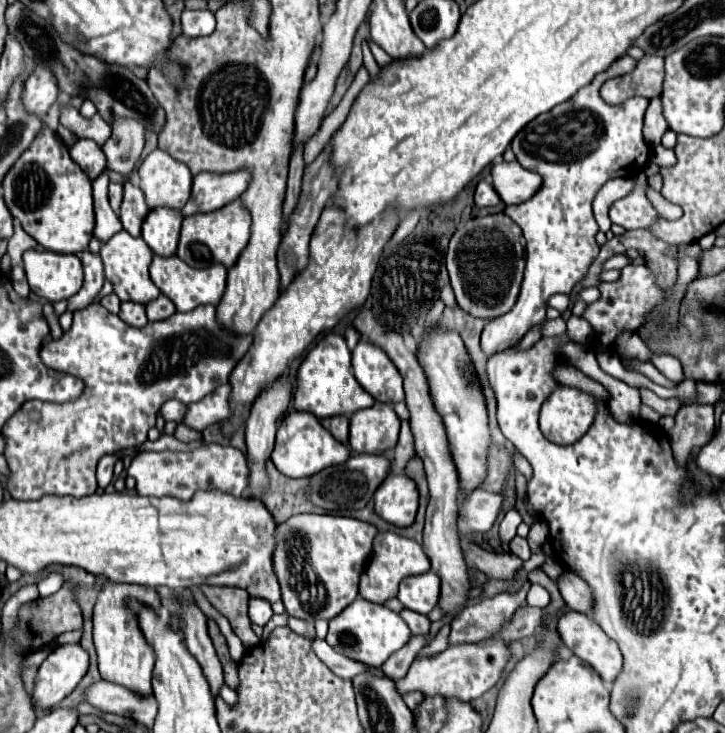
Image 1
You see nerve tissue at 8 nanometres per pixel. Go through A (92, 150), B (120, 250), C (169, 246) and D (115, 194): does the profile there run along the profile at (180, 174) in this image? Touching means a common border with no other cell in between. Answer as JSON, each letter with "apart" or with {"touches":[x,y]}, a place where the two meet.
{"A":"apart","B":"apart","C":{"touches":[165,207]},"D":"apart"}

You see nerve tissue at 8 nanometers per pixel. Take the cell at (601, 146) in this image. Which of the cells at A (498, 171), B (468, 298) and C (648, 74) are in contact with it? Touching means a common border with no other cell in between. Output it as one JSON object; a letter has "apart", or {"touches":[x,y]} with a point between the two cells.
{"A":{"touches":[537,190]},"B":{"touches":[524,267]},"C":{"touches":[627,98]}}

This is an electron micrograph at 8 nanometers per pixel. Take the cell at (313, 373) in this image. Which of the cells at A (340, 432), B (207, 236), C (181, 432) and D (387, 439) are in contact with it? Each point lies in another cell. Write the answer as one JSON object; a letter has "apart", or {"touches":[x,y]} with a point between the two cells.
{"A":{"touches":[335,415]},"B":"apart","C":"apart","D":{"touches":[362,408]}}

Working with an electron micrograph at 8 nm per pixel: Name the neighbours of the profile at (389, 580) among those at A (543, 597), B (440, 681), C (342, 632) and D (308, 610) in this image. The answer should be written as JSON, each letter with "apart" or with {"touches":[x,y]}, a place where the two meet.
{"A":"apart","B":"apart","C":{"touches":[370,600]},"D":{"touches":[366,563]}}

